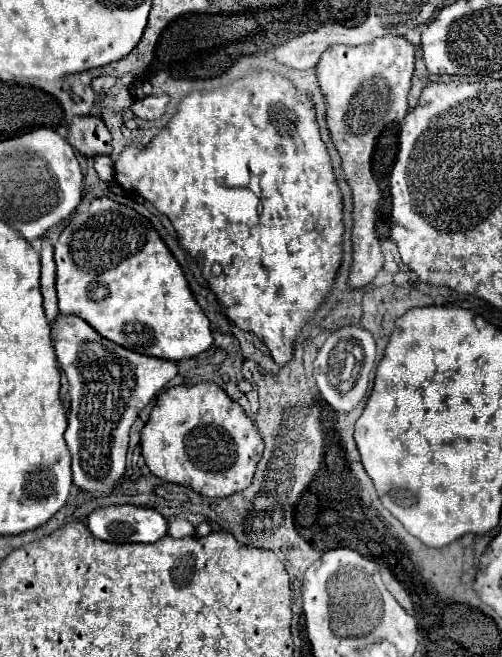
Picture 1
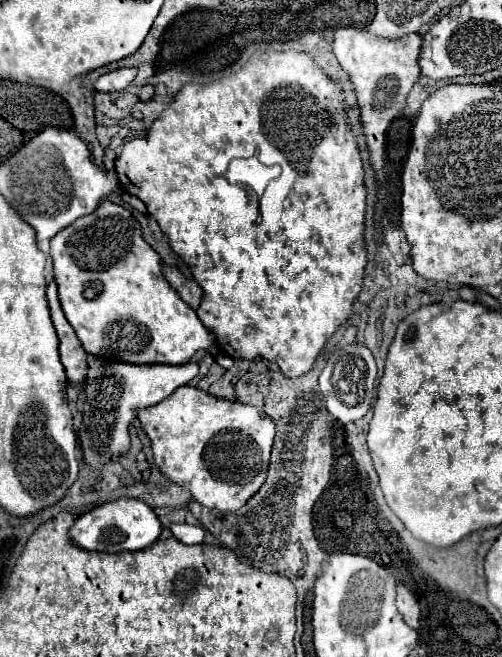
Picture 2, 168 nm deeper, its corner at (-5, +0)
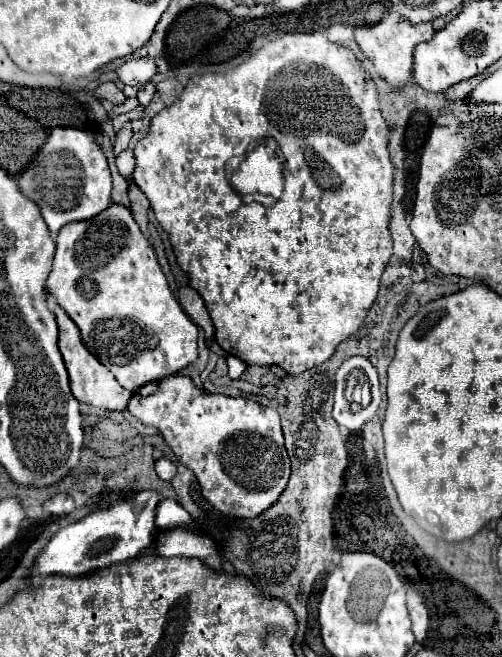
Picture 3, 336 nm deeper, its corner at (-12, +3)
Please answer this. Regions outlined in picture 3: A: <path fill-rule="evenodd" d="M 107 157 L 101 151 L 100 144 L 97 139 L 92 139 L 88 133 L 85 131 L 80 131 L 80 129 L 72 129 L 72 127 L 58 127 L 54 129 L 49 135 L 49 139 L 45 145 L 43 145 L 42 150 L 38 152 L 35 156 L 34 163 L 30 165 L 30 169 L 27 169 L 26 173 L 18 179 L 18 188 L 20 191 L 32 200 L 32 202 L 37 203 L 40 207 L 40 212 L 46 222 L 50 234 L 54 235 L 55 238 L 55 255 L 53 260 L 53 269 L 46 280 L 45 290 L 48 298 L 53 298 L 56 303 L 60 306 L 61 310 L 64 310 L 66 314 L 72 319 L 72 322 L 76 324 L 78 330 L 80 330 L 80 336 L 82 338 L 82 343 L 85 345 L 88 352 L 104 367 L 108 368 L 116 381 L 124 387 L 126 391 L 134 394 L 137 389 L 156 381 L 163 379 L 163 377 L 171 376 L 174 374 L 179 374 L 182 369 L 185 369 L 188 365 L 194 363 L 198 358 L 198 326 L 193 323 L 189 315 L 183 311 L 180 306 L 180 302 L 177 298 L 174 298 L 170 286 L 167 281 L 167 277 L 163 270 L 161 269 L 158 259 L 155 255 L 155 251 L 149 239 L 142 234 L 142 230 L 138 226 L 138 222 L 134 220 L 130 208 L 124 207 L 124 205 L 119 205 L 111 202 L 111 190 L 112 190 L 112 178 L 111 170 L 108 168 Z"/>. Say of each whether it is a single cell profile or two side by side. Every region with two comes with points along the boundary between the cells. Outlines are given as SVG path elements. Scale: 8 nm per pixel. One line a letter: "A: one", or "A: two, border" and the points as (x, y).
A: two, border (111, 202), (104, 210), (93, 217), (85, 221), (69, 222), (54, 235)

